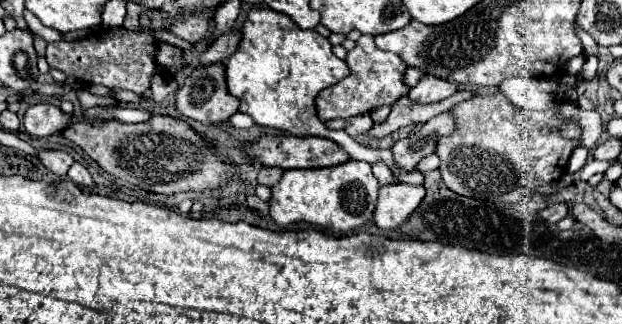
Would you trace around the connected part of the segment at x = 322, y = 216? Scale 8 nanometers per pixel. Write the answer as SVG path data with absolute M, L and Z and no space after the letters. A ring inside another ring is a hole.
M349 159L341 165L333 165L325 169L323 167L321 169L287 169L283 171L281 181L271 187L271 199L269 199L271 217L277 225L283 225L283 227L295 221L305 221L305 223L319 225L319 227L333 229L333 231L349 231L349 229L361 227L367 221L371 221L373 209L377 203L377 189L379 189L379 183L371 173L371 165L365 161Z

